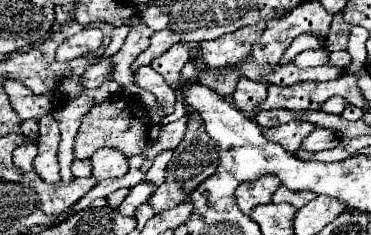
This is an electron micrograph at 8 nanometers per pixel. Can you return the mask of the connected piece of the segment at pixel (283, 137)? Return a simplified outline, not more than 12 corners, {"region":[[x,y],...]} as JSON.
{"region":[[289,122],[263,128],[265,138],[289,152],[301,150],[301,142],[317,126]]}

